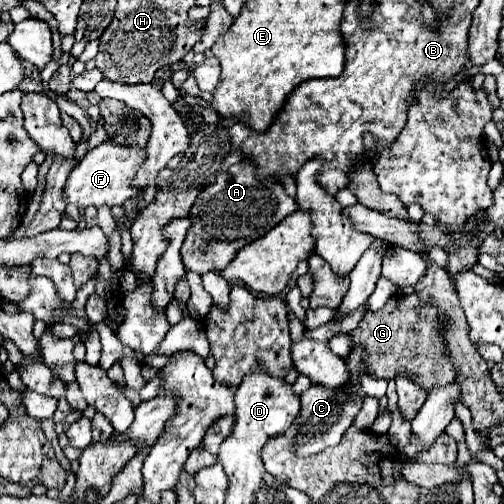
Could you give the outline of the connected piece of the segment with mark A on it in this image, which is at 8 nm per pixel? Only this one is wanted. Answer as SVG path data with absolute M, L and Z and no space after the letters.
M243 160L217 176L217 180L197 196L189 214L191 228L181 246L183 264L187 270L197 274L209 270L221 272L227 268L227 264L231 264L231 258L235 258L239 248L251 240L257 240L275 224L279 224L279 220L297 210L295 200L285 192L285 186L279 180L269 176L257 178L255 172L255 164Z

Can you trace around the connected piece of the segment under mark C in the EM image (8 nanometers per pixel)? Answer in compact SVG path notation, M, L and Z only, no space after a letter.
M351 348L351 352L345 356L345 364L347 364L347 370L351 372L351 388L323 388L321 384L311 384L311 388L299 396L301 398L301 412L299 412L301 426L299 426L297 448L295 448L299 456L313 456L327 446L339 444L341 436L359 414L361 404L367 396L361 386L361 372L367 374L367 364L363 364L363 348Z

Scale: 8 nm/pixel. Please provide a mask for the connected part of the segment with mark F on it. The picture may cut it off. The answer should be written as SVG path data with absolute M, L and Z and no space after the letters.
M107 140L99 146L95 146L93 150L89 150L85 154L85 158L79 162L77 168L71 170L67 184L65 184L65 196L69 200L69 204L79 206L79 208L87 208L87 206L121 206L127 198L131 196L139 196L143 192L143 188L135 188L133 186L133 178L137 174L137 170L143 166L147 158L147 146L129 146L129 144L117 144L113 140Z

